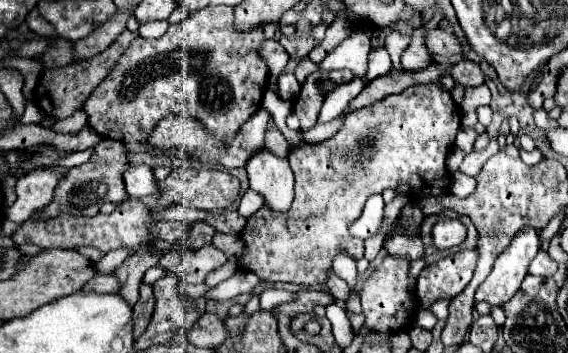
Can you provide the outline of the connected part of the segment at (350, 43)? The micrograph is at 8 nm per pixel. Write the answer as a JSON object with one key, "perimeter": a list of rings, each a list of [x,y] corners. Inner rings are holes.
{"perimeter":[[[361,25],[351,37],[347,37],[333,53],[329,53],[319,67],[325,71],[347,67],[355,75],[363,75],[367,71],[367,55],[371,51],[371,25]]]}

